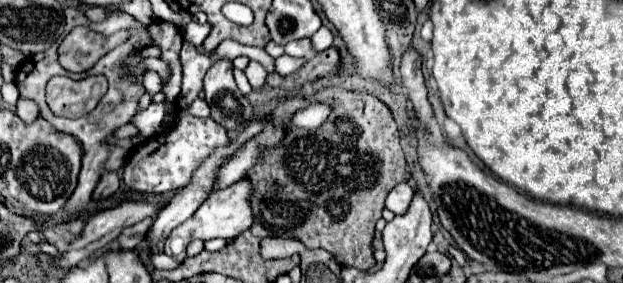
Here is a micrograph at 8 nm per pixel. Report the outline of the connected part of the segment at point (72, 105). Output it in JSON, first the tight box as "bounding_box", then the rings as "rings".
{"bounding_box":[46,75,108,115],"rings":[[[92,75],[92,77],[80,79],[80,81],[74,81],[70,77],[52,77],[48,81],[46,101],[56,115],[82,115],[82,113],[86,113],[84,109],[94,109],[98,105],[98,101],[106,93],[106,85],[108,85],[108,81],[102,75]]]}

